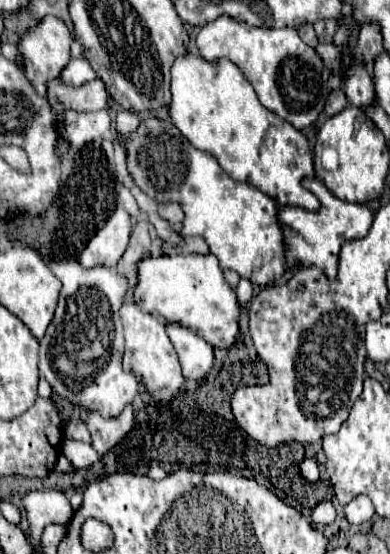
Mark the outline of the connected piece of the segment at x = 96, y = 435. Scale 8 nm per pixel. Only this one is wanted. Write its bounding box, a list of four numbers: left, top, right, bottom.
[86,405,134,455]

